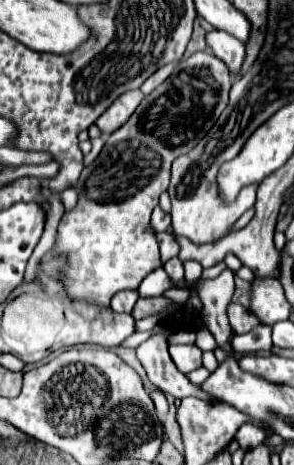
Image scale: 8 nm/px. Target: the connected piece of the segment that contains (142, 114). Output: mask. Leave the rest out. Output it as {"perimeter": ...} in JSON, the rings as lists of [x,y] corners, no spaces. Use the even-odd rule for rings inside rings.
{"perimeter":[[[194,53],[180,61],[174,73],[150,95],[146,95],[130,119],[108,137],[104,149],[92,165],[94,171],[86,169],[82,173],[80,179],[84,179],[84,183],[76,185],[78,203],[72,211],[66,211],[60,217],[56,243],[48,253],[48,259],[64,257],[66,263],[58,273],[58,281],[64,285],[64,291],[72,301],[108,307],[112,295],[118,291],[136,289],[150,271],[160,267],[158,241],[150,223],[150,213],[158,205],[158,197],[168,189],[172,161],[184,153],[190,153],[206,131],[210,131],[228,105],[230,87],[232,81],[228,67],[224,67],[220,59],[208,53]]]}

